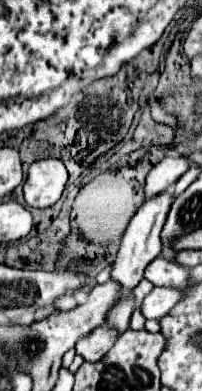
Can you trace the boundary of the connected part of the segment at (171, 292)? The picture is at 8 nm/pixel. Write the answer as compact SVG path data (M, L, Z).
M154 287L152 293L142 301L140 313L146 319L160 319L164 313L168 313L168 309L172 309L172 305L176 305L176 301L180 301L180 293L176 293L176 289Z

